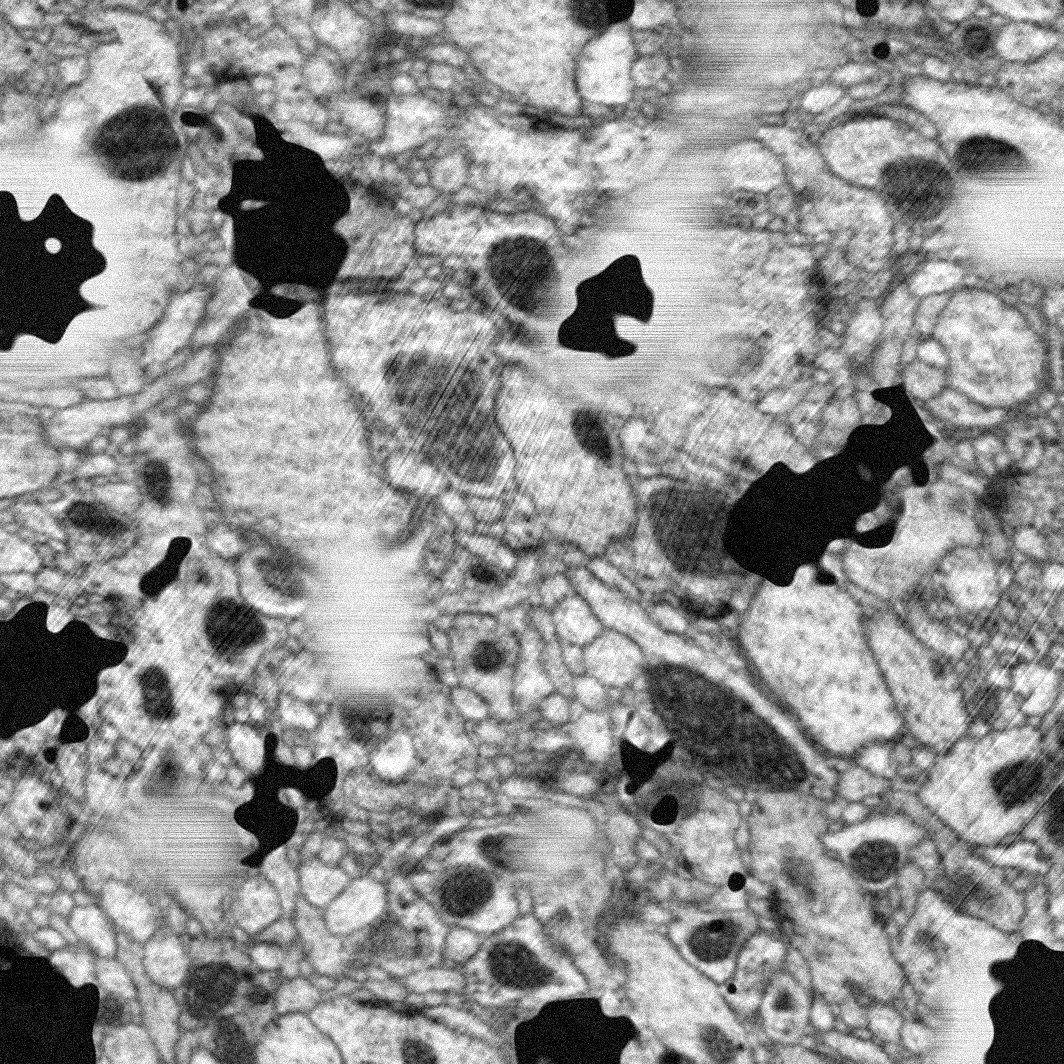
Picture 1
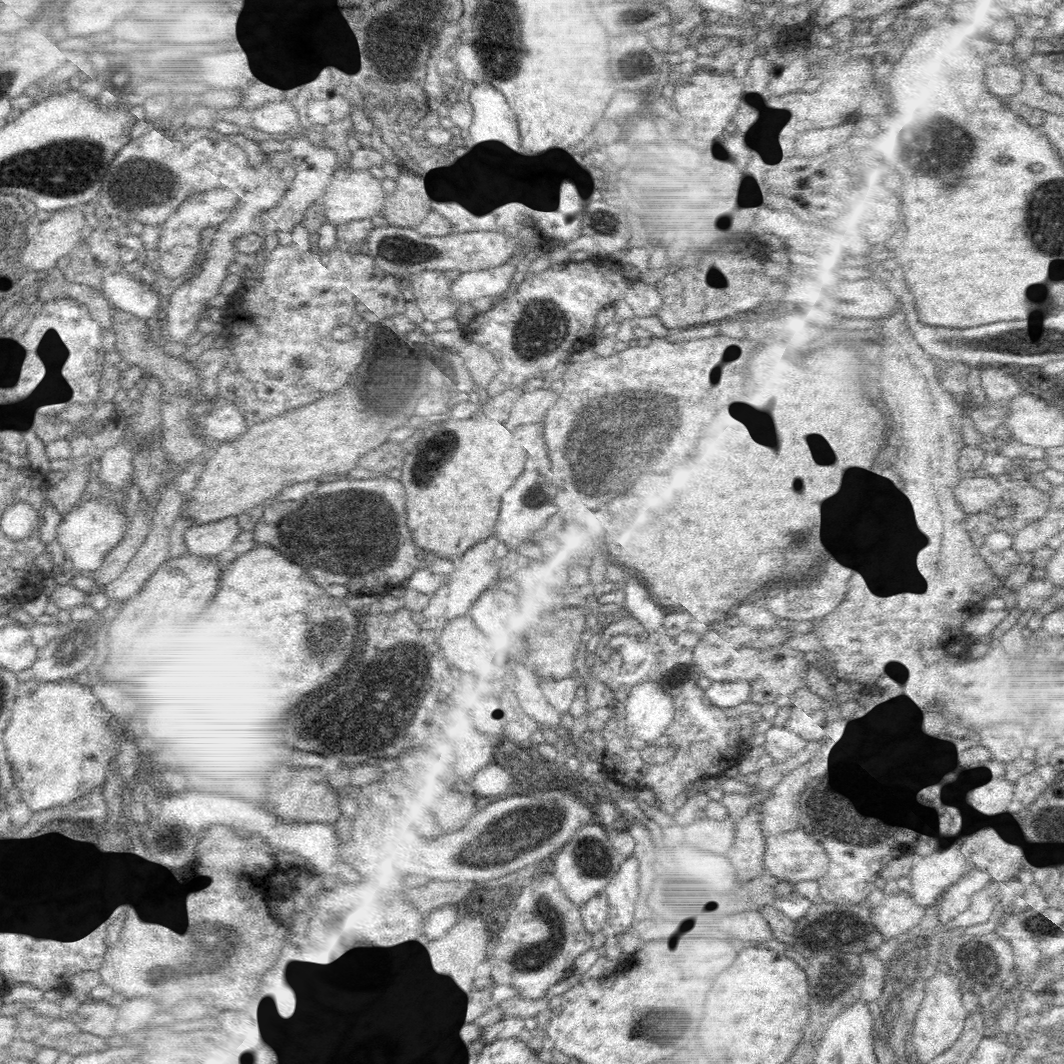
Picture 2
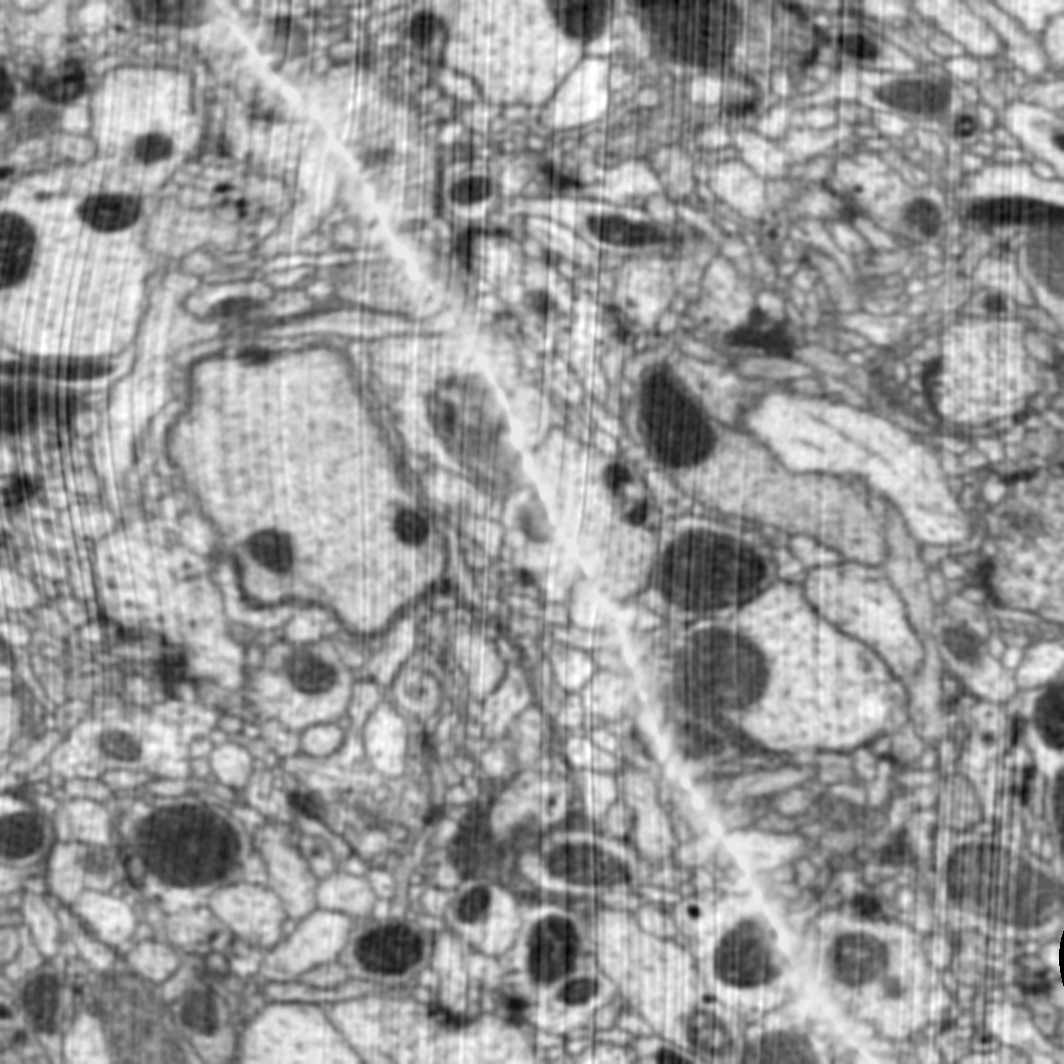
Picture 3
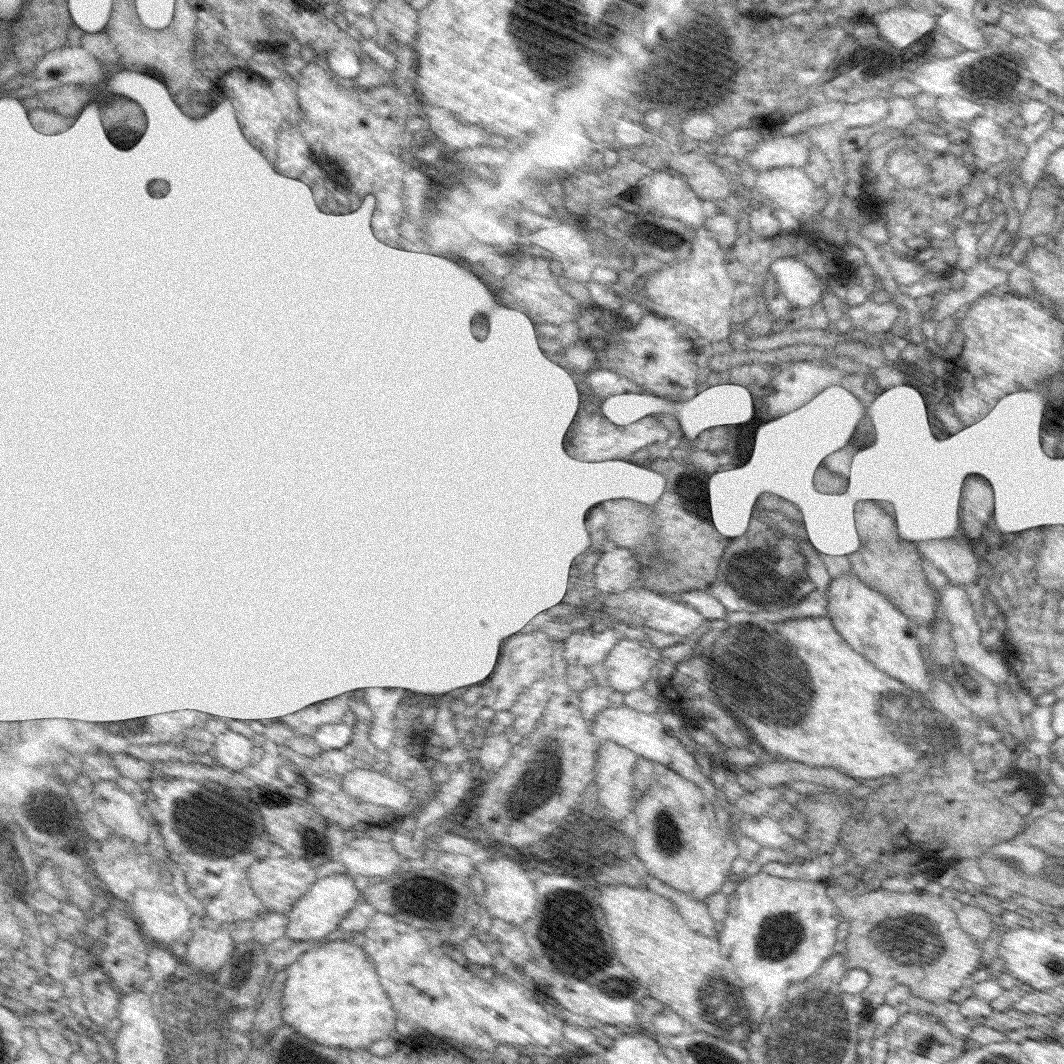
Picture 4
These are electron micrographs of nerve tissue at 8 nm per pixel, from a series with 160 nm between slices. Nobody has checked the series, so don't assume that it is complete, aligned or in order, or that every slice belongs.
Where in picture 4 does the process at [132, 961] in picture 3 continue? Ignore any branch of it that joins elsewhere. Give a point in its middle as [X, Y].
[211, 949]

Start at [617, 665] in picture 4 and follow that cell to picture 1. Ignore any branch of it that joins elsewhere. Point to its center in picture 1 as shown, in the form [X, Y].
[615, 661]

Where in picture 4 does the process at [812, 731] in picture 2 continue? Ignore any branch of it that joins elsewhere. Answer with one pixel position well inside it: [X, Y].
[232, 752]

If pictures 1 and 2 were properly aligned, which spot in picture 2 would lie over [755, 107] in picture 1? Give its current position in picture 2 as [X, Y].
[357, 133]

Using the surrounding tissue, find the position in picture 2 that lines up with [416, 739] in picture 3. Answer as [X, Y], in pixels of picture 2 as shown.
[628, 704]

